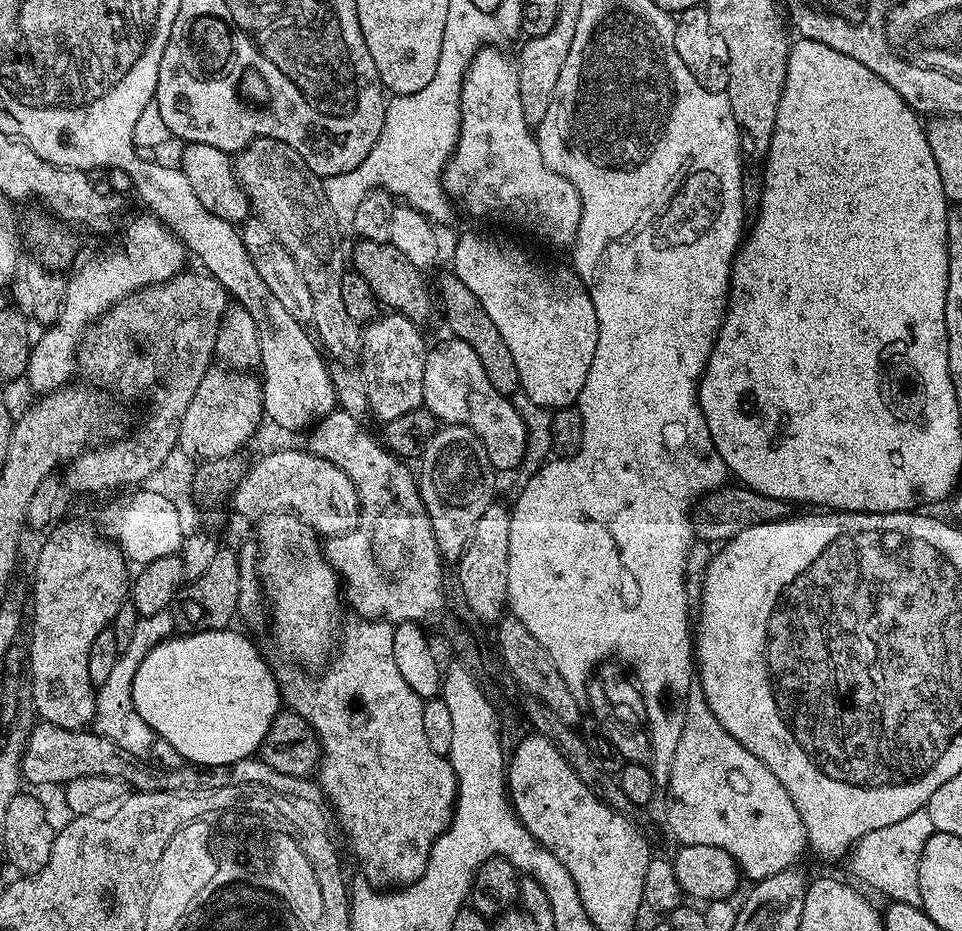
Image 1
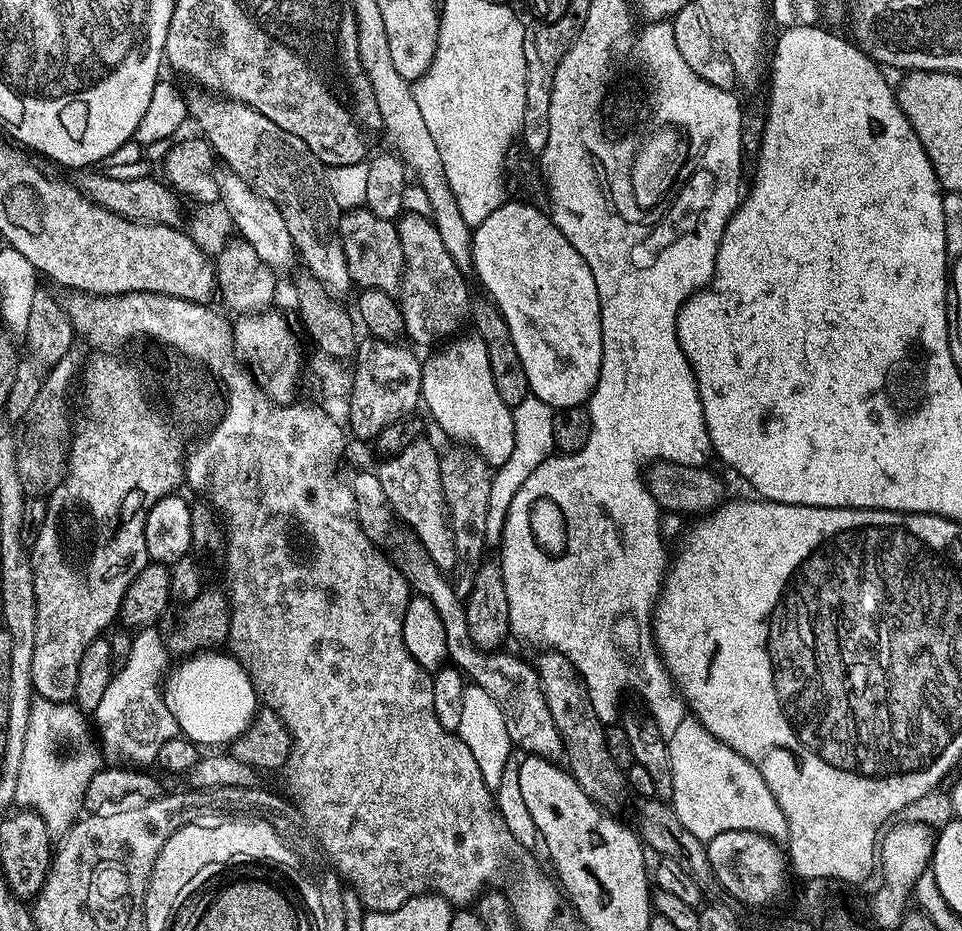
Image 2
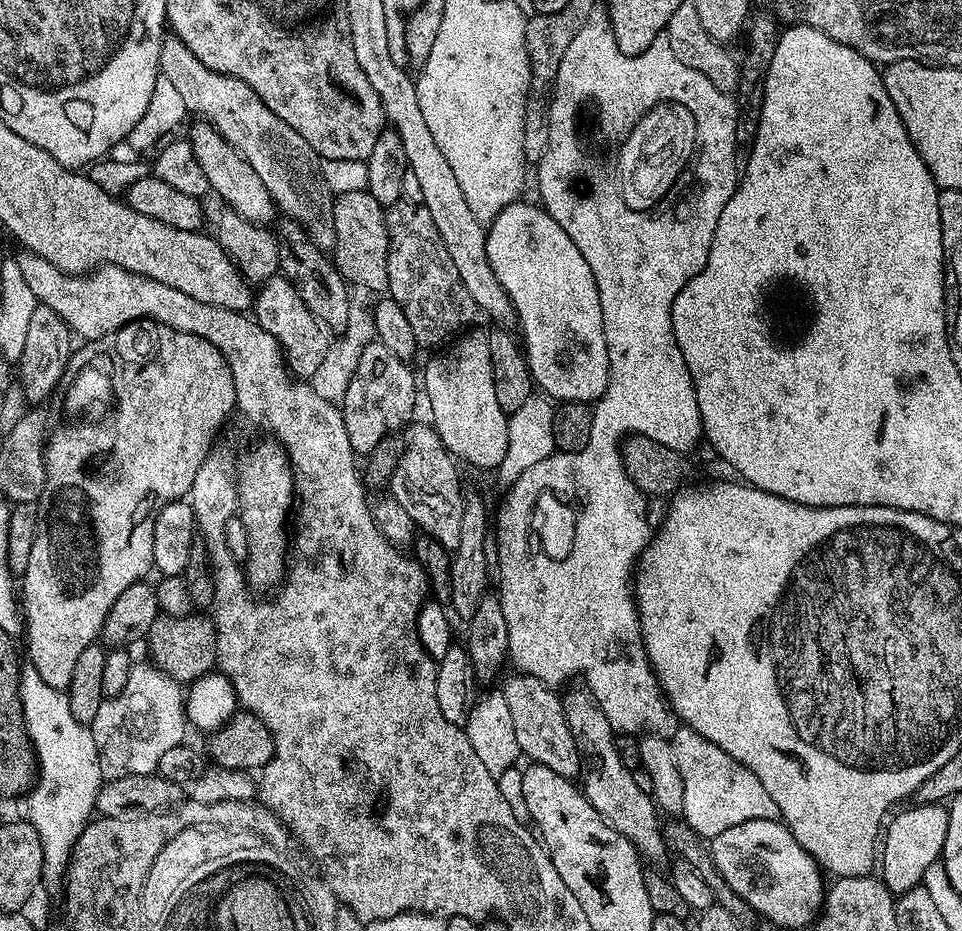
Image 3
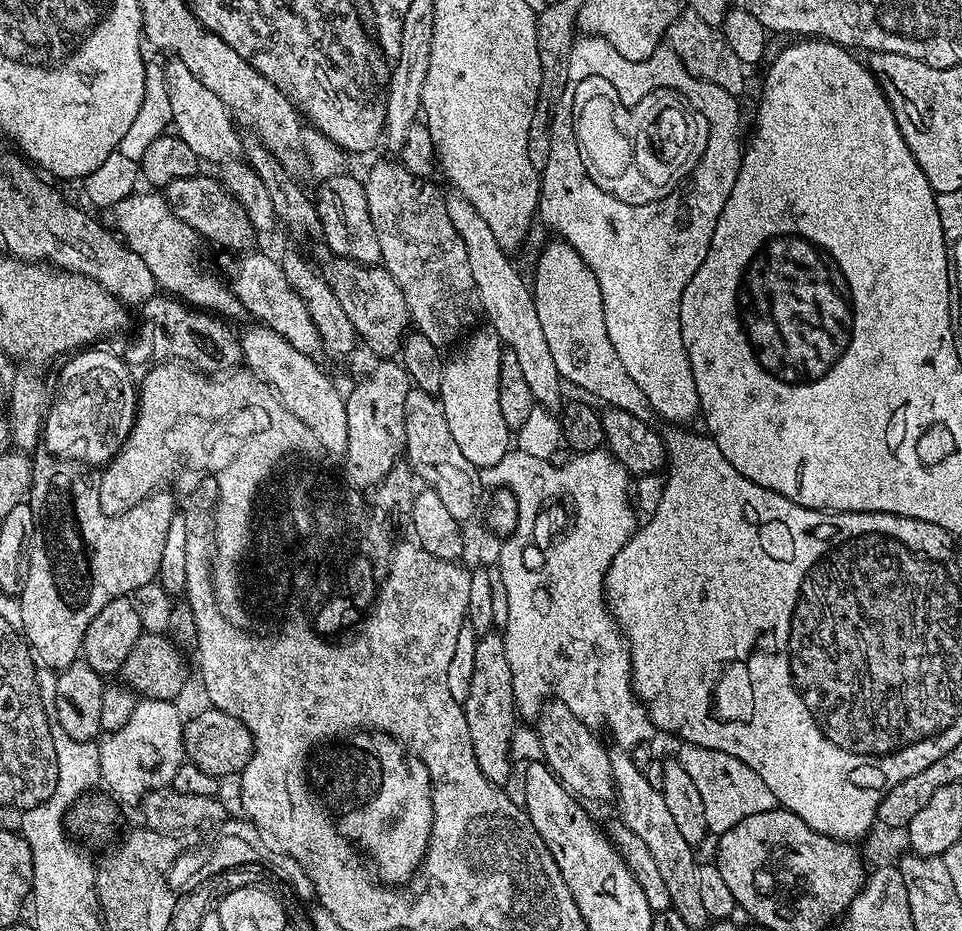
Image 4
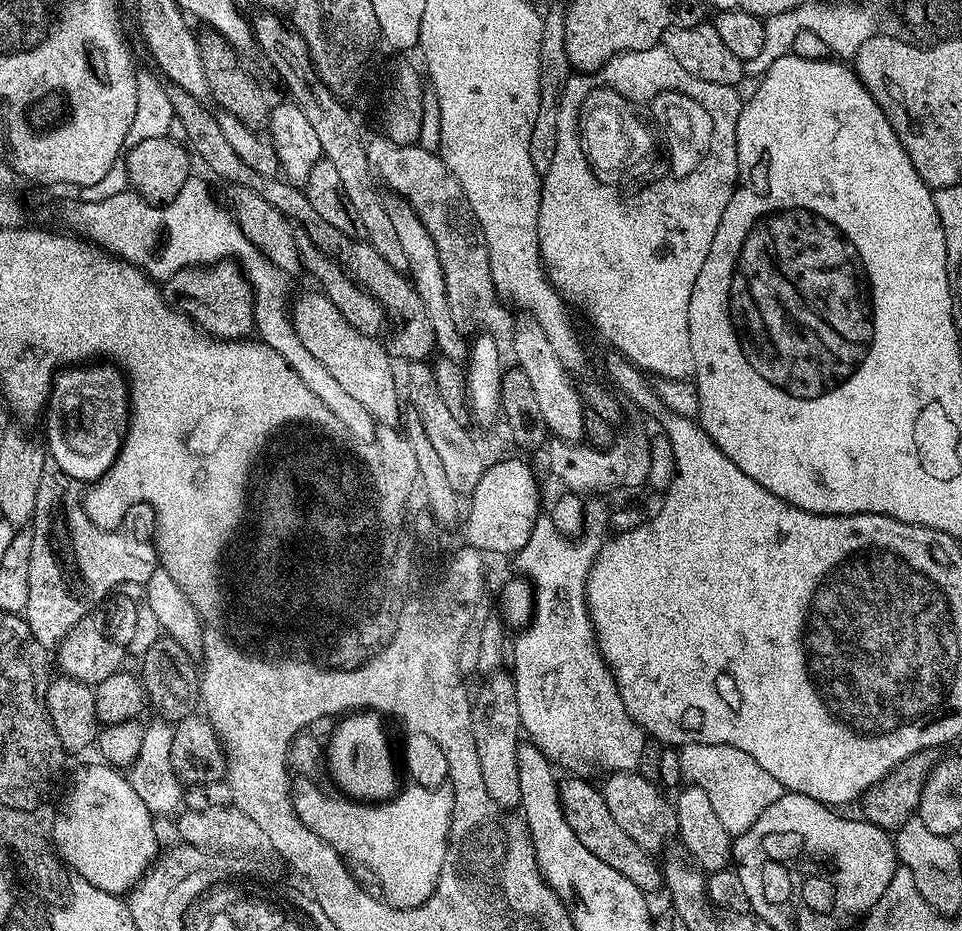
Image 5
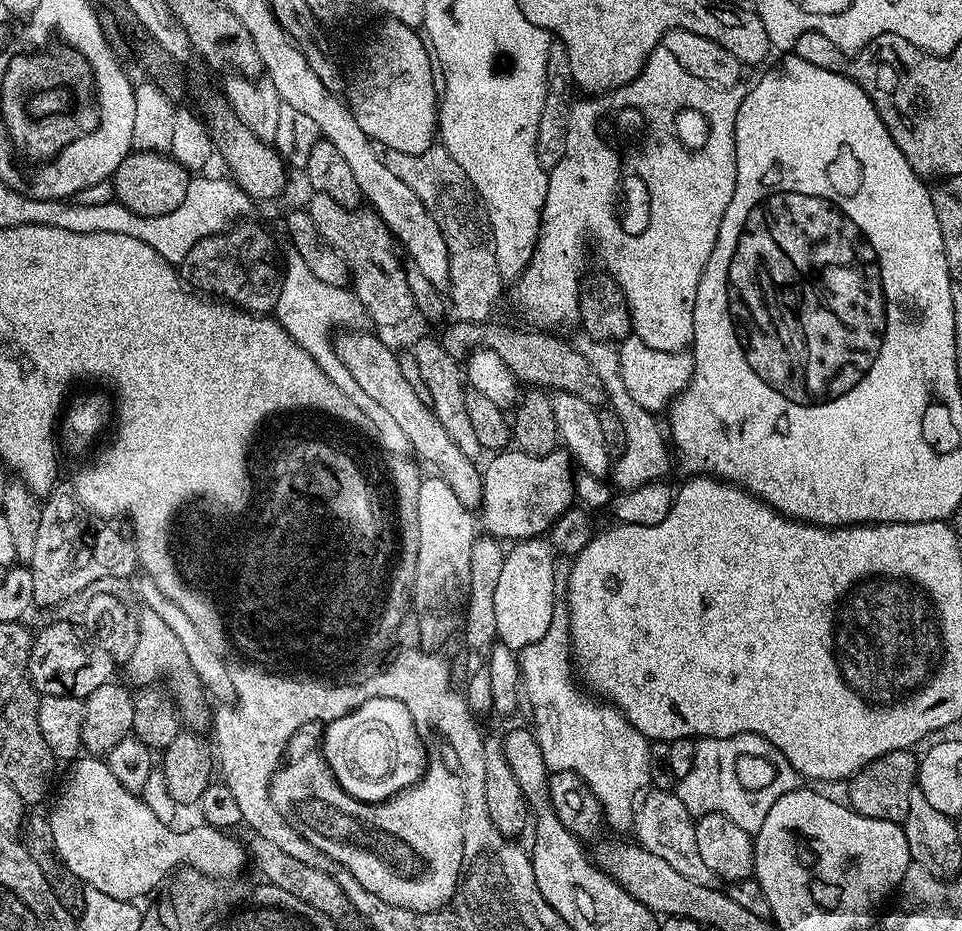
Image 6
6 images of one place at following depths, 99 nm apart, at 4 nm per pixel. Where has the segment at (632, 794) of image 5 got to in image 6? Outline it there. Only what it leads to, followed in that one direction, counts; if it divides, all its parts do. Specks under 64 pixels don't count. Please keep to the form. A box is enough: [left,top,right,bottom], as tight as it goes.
[632,790,719,889]

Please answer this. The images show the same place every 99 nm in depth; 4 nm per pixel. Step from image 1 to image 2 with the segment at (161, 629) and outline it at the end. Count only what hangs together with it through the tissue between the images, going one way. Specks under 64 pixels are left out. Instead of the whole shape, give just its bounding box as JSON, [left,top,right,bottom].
[94,627,178,766]

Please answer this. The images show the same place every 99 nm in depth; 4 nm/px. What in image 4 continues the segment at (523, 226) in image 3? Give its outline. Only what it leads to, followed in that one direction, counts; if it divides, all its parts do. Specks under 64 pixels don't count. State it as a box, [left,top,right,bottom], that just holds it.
[531,238,650,417]

